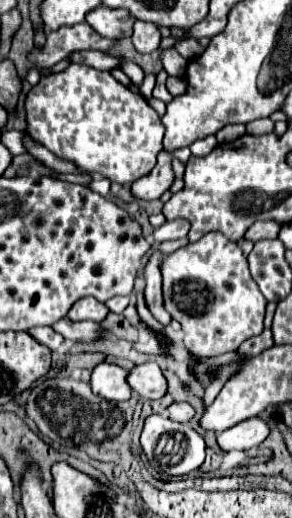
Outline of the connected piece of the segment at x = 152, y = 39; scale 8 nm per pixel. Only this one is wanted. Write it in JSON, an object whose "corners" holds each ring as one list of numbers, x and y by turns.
{"corners":[[136,20,134,32,132,32,132,42,138,52,154,52,160,42,160,32,158,32,156,24]]}

